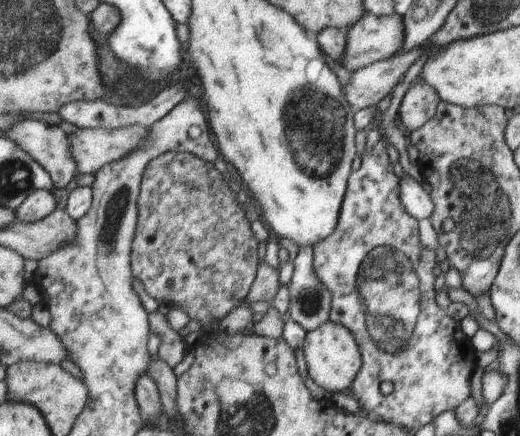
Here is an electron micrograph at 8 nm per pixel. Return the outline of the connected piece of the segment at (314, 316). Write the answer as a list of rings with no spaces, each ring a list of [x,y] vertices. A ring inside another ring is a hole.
[[[300,246],[293,260],[294,271],[288,283],[290,301],[289,319],[306,332],[316,329],[328,320],[330,292],[322,287],[311,268],[312,248]]]

